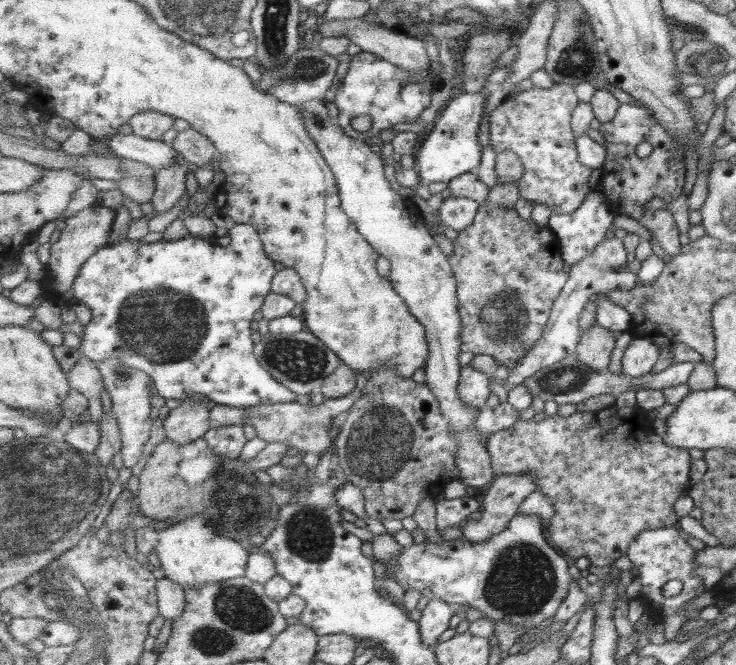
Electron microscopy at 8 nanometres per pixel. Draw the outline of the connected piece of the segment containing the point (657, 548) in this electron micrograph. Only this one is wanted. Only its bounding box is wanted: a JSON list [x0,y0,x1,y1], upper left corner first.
[627,526,707,621]

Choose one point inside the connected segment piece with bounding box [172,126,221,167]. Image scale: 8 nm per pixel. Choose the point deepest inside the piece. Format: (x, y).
(196, 147)

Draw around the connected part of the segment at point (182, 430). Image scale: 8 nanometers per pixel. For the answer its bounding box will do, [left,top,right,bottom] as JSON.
[164,400,211,445]

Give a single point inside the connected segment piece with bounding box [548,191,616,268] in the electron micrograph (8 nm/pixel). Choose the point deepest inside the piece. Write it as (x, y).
(580, 232)

